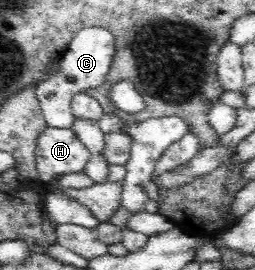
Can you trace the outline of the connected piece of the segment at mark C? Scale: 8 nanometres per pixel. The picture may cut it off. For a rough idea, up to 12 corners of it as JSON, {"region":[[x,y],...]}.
{"region":[[84,28],[36,87],[48,127],[71,128],[71,100],[108,78],[115,36]]}

